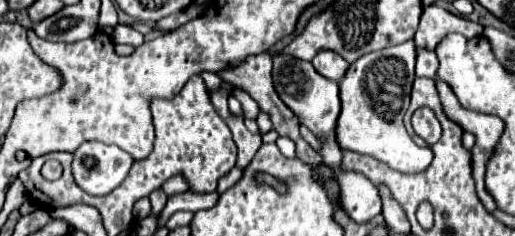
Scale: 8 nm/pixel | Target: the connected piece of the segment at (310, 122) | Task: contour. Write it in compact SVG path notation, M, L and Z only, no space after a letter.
M273 56L273 84L279 94L279 98L293 110L293 114L299 118L303 126L309 130L321 134L327 138L327 144L323 144L321 156L327 166L341 168L341 150L335 144L335 122L341 110L339 102L339 82L331 82L323 78L311 62L303 62L289 56Z

